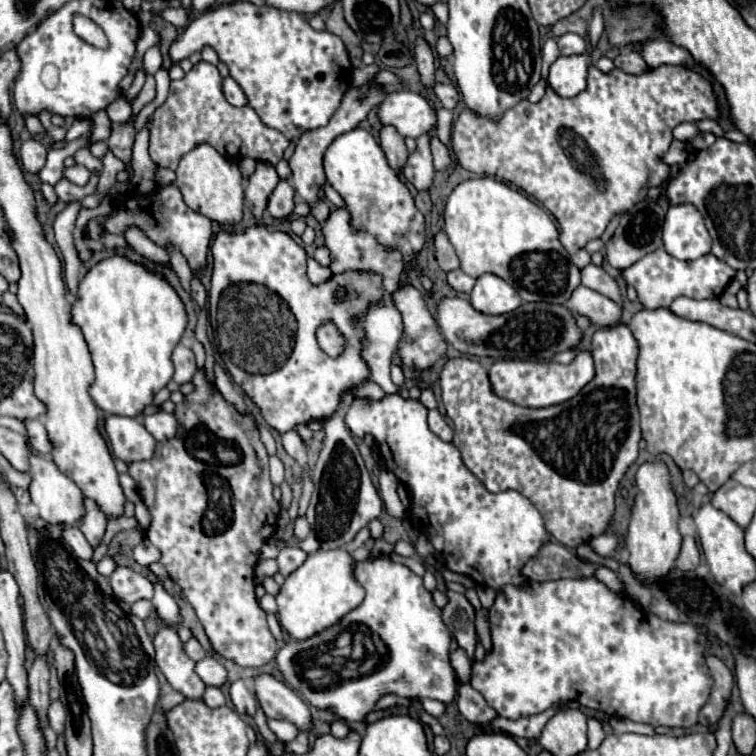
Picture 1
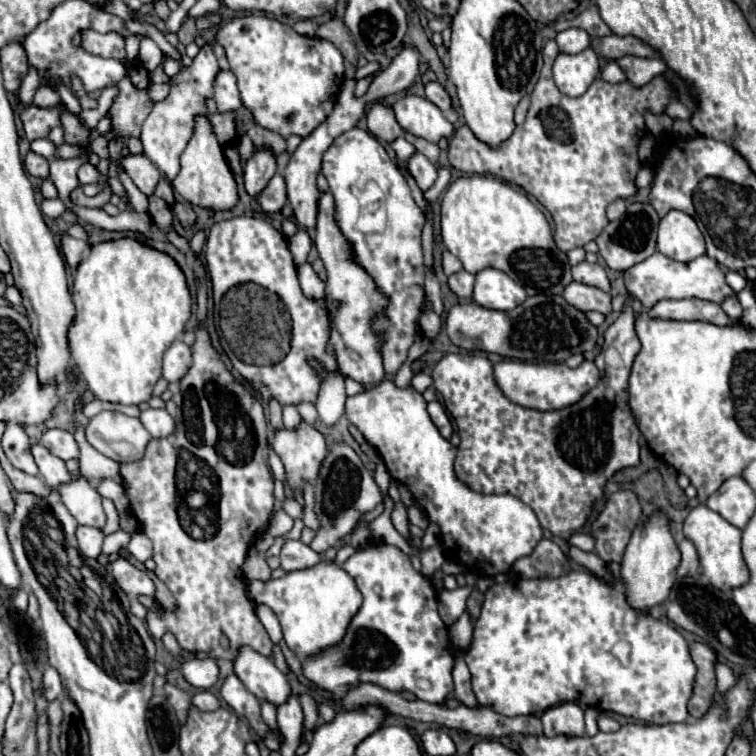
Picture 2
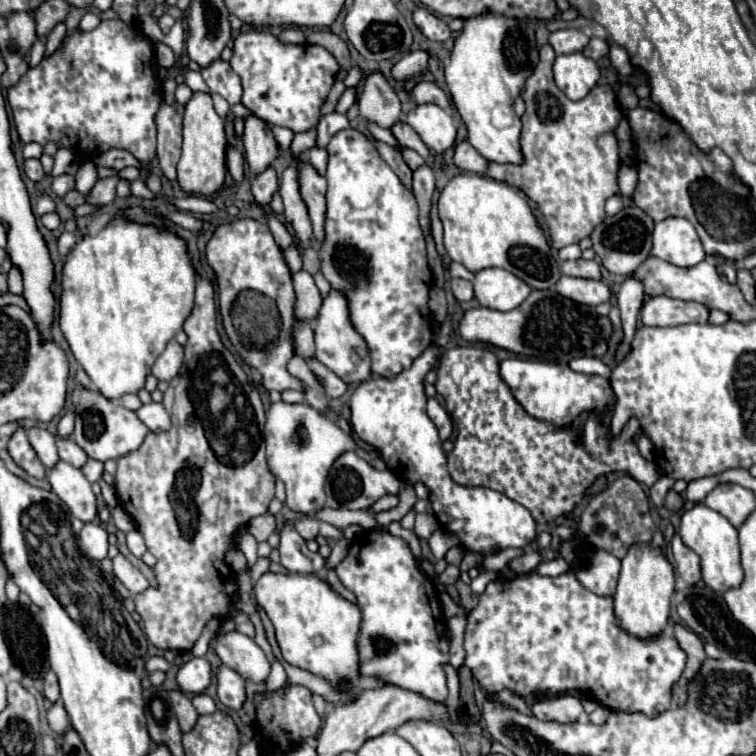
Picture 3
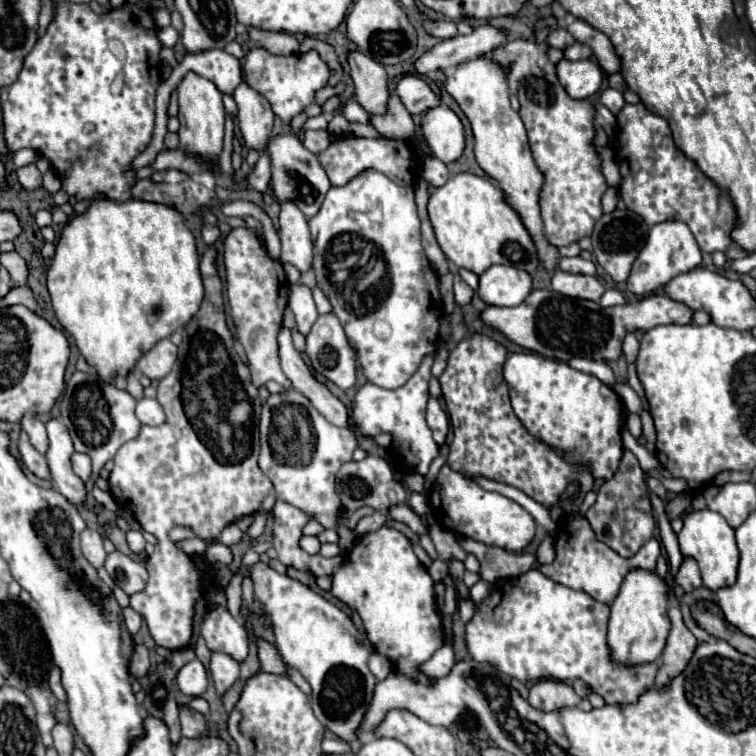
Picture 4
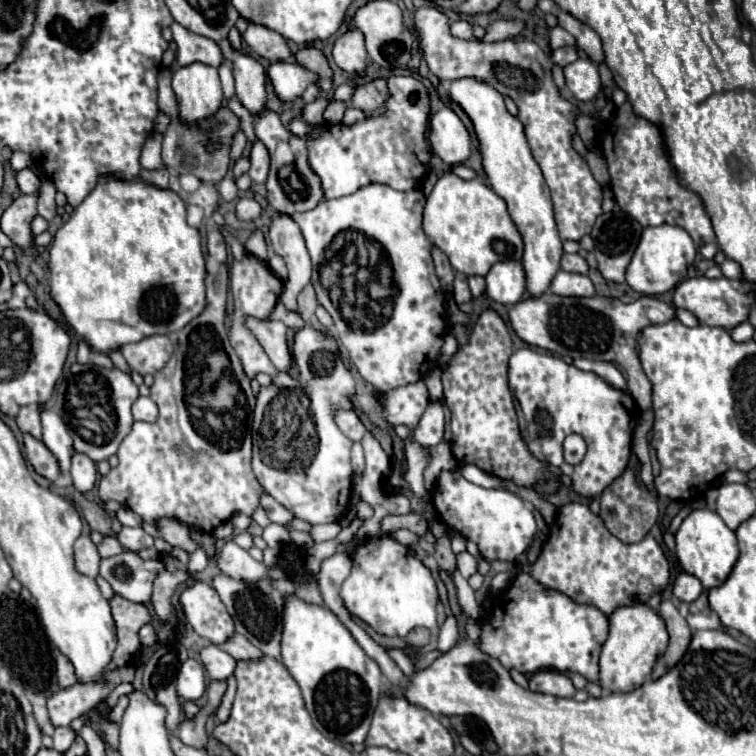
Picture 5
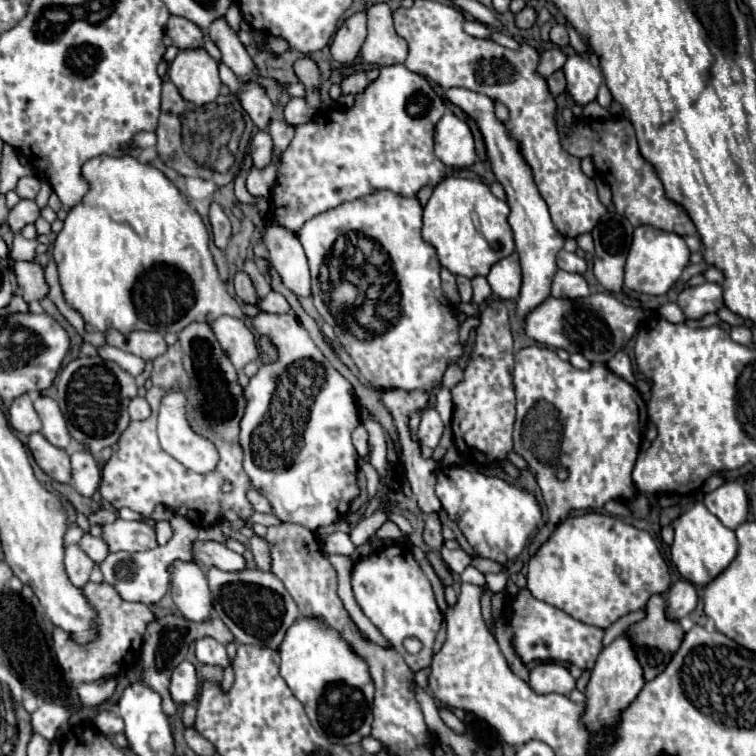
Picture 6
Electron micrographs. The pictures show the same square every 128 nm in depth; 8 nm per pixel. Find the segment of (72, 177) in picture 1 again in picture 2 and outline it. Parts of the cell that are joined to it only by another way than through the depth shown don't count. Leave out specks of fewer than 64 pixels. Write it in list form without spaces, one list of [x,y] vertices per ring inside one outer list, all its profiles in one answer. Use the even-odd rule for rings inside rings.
[[[82,164],[78,168],[78,182],[84,186],[84,184],[90,184],[90,182],[96,182],[100,180],[100,174],[98,170],[92,166],[92,164]]]

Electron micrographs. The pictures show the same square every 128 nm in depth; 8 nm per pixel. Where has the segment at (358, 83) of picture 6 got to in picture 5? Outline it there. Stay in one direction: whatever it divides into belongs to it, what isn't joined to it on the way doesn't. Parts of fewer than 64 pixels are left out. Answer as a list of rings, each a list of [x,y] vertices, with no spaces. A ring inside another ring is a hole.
[[[372,80],[362,86],[356,86],[356,94],[352,98],[352,108],[362,110],[366,116],[376,116],[384,112],[384,104],[388,100],[386,80]],[[338,100],[330,102],[330,106],[326,108],[326,112],[322,116],[322,124],[340,124],[342,122],[342,114],[344,114],[344,110],[348,106],[350,104],[344,104],[344,102],[338,102]]]

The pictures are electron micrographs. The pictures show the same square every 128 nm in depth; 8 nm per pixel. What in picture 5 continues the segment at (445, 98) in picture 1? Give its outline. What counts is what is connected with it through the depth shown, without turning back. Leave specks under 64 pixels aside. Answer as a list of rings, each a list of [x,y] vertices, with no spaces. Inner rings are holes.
[[[414,76],[388,78],[390,98],[386,102],[386,114],[368,116],[354,126],[330,124],[324,126],[320,138],[306,140],[308,162],[312,170],[322,178],[324,196],[338,198],[356,192],[358,188],[380,182],[394,190],[414,190],[424,178],[424,166],[428,170],[430,154],[424,144],[424,130],[430,112],[430,94],[422,80]]]

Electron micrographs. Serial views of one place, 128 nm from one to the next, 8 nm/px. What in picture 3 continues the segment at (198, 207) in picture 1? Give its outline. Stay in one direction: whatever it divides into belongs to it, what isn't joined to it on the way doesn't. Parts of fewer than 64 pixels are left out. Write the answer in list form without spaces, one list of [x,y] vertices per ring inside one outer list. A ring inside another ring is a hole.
[[[196,92],[186,104],[184,112],[184,144],[178,162],[178,184],[188,194],[210,196],[224,188],[226,178],[226,134],[224,120],[216,114],[212,98],[208,94]]]

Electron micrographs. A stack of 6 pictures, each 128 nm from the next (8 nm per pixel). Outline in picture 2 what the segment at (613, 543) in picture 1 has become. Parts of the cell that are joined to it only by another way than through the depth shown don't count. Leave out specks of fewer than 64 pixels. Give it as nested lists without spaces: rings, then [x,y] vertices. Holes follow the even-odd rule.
[[[574,534],[574,536],[570,538],[570,544],[582,548],[584,552],[594,552],[594,544],[596,544],[596,540],[592,540],[590,534]]]

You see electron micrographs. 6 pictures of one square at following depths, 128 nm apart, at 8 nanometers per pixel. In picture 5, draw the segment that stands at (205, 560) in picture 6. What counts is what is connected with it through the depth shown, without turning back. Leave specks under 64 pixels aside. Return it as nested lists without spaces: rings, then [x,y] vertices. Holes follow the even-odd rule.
[[[226,542],[216,558],[220,570],[230,578],[244,582],[260,582],[268,578],[268,568],[262,562],[254,560],[246,550],[236,546],[234,542]]]

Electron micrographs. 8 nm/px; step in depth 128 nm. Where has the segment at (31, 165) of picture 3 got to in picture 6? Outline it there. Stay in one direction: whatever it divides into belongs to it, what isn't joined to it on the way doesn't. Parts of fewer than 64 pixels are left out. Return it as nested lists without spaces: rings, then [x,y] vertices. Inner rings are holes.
[[[24,176],[24,178],[18,180],[16,194],[18,194],[20,198],[30,198],[30,200],[34,200],[36,194],[38,194],[38,190],[40,190],[40,182],[38,182],[34,176]]]

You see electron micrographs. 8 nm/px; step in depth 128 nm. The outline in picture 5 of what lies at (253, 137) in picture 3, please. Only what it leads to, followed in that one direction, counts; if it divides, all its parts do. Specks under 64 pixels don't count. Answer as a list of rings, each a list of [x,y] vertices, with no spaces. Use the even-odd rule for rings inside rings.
[[[228,40],[220,42],[218,46],[222,48],[226,62],[234,70],[236,98],[252,116],[260,116],[266,110],[266,88],[264,88],[266,86],[266,72],[264,72],[264,66],[260,62],[256,62],[254,58],[248,58],[242,52],[236,52],[234,48],[230,48]]]

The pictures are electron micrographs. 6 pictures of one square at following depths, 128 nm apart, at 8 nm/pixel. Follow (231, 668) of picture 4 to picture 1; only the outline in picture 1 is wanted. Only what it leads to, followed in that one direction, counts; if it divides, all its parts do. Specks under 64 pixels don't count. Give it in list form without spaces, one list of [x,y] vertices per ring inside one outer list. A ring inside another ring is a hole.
[[[236,680],[232,686],[230,686],[230,698],[236,706],[236,712],[240,716],[254,716],[256,712],[256,700],[248,688],[248,684],[244,680]]]

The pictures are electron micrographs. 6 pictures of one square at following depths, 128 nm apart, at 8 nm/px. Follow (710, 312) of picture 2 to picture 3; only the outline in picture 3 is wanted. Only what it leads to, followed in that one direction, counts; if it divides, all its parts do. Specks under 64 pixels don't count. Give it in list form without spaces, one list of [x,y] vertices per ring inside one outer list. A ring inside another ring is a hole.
[[[668,296],[648,298],[640,310],[640,318],[644,326],[678,326],[700,322],[706,324],[710,310],[704,304],[674,300]]]

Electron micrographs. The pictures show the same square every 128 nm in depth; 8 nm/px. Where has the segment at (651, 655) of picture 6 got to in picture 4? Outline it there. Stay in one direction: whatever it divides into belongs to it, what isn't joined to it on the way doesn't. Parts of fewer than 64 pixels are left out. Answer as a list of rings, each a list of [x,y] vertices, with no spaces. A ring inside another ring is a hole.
[[[670,608],[668,616],[672,622],[672,630],[670,630],[666,648],[662,652],[660,670],[656,676],[656,686],[660,690],[668,688],[670,680],[674,680],[680,672],[684,672],[684,668],[688,666],[688,660],[692,658],[692,652],[698,646],[698,640],[692,636],[692,632],[686,628],[682,620],[680,608]]]

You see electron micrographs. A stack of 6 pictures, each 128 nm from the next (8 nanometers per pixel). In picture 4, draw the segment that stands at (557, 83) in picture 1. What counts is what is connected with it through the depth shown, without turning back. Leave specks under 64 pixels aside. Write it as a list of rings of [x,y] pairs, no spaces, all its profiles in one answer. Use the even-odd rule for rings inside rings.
[[[562,58],[556,64],[556,72],[568,96],[576,100],[590,98],[592,94],[598,92],[602,84],[602,70],[591,58],[576,60],[576,62]]]

